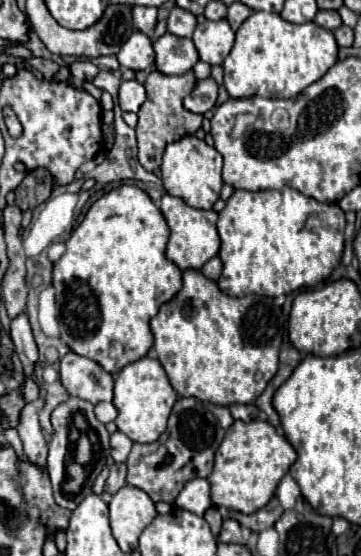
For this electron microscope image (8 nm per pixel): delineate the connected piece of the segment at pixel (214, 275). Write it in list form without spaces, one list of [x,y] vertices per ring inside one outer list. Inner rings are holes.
[[[213,256],[211,260],[205,262],[205,266],[201,268],[201,272],[203,272],[207,278],[211,278],[211,280],[219,280],[219,276],[221,276],[221,260],[219,260],[217,256]]]

